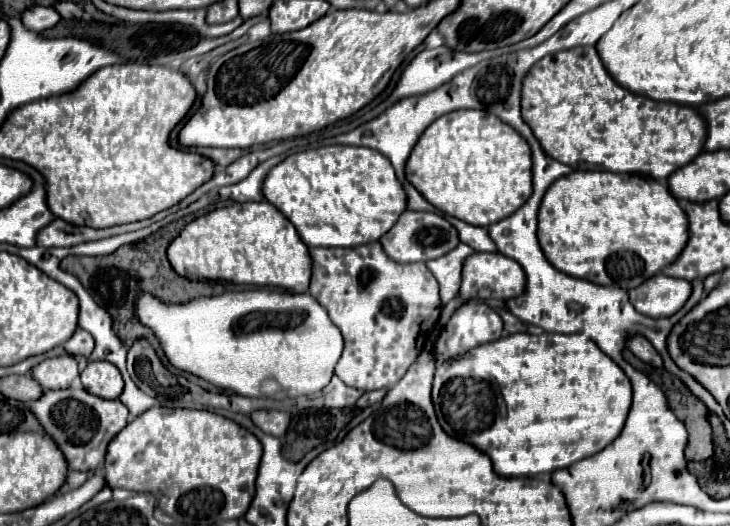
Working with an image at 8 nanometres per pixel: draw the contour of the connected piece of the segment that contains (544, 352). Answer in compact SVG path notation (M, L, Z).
M542 332L540 336L534 334L510 334L504 338L498 338L494 342L476 346L474 350L458 356L456 360L446 360L440 366L436 366L436 374L434 374L434 384L432 384L432 402L434 402L434 410L438 416L438 422L442 426L442 430L446 430L446 434L450 434L452 438L464 440L468 444L472 444L474 448L482 450L486 456L492 458L492 466L496 474L502 476L534 476L534 474L546 474L546 472L554 472L560 468L566 468L582 458L588 458L600 450L604 450L622 430L626 414L630 410L632 404L632 386L630 380L626 378L626 374L622 372L622 368L608 358L598 346L594 346L594 342L584 336L584 334L548 334Z

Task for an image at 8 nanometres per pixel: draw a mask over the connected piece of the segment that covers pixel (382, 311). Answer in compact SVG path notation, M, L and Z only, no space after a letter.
M378 242L356 248L310 248L310 294L328 310L330 320L344 336L344 352L336 364L336 376L352 388L370 392L392 388L402 374L402 352L408 350L408 334L420 332L422 302L440 302L438 282L424 262L398 264L390 260Z

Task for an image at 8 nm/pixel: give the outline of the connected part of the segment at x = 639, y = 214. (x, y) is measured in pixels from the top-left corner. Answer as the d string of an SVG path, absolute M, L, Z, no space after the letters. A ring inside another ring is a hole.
M570 172L544 194L538 210L538 242L548 262L574 278L630 290L672 264L688 242L688 220L668 186L642 174Z

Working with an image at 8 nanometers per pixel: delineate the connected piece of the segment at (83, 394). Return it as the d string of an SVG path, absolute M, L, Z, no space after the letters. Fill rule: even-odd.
M84 388L42 390L42 396L30 402L32 414L38 418L44 432L54 438L62 450L68 470L88 472L104 462L106 446L128 424L128 410L120 400L104 400L88 394Z

